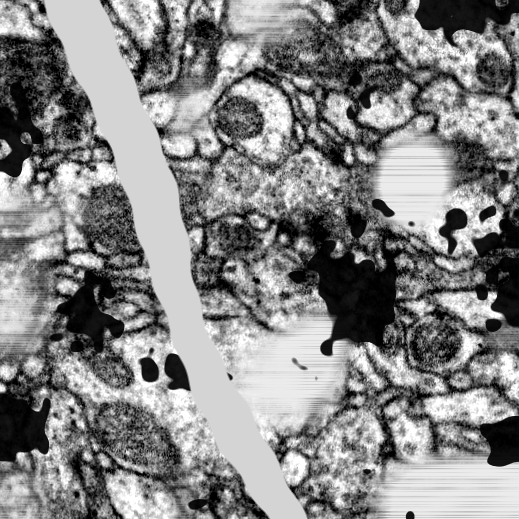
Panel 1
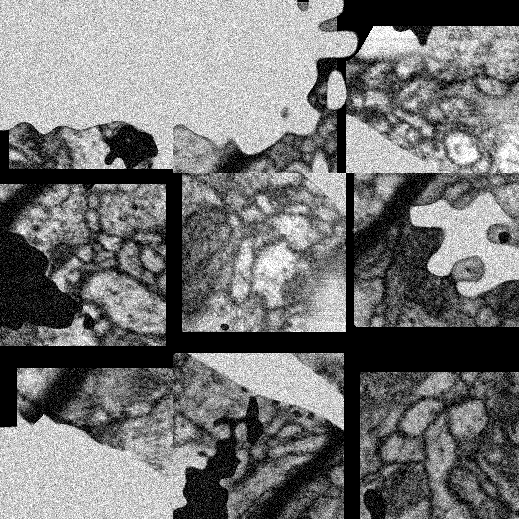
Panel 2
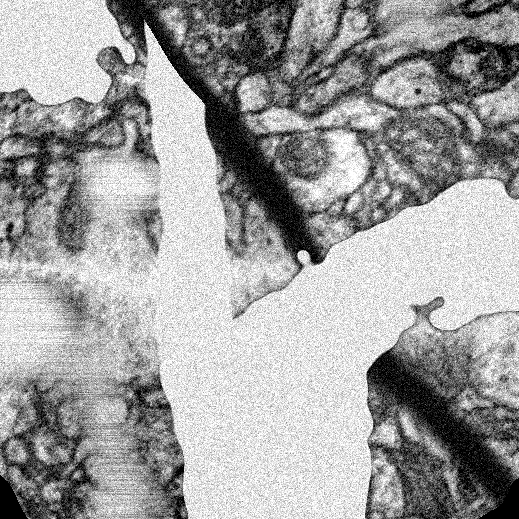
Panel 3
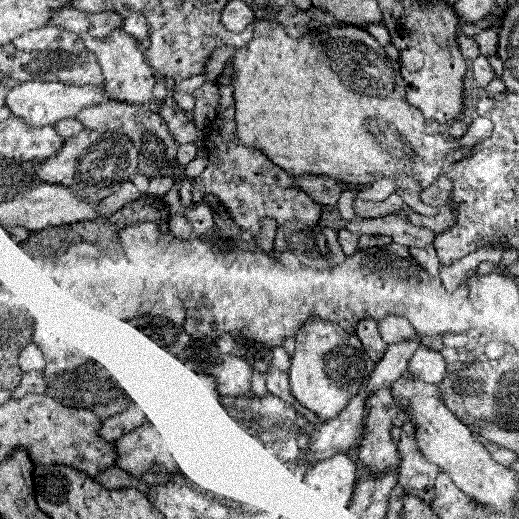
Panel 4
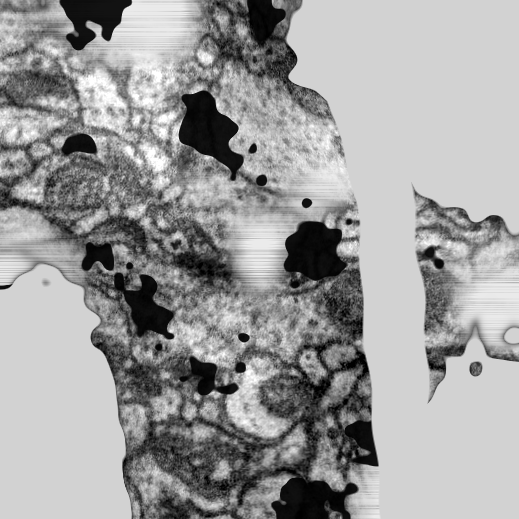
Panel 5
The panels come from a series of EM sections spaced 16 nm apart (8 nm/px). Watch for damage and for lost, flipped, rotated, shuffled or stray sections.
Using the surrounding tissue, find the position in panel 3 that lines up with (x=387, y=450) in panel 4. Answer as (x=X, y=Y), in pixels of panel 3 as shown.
(x=344, y=66)

